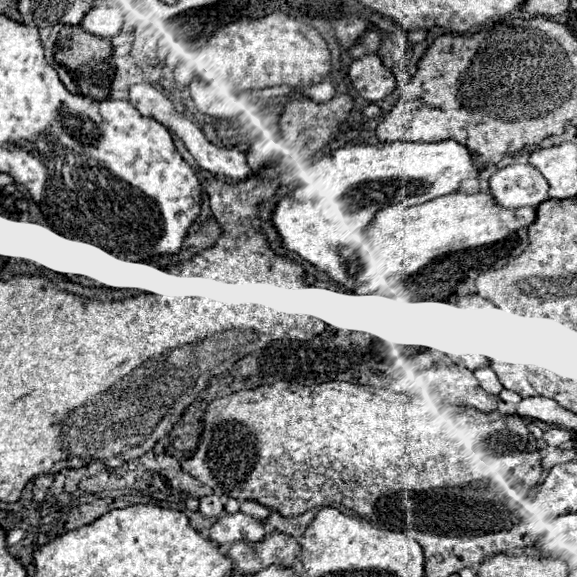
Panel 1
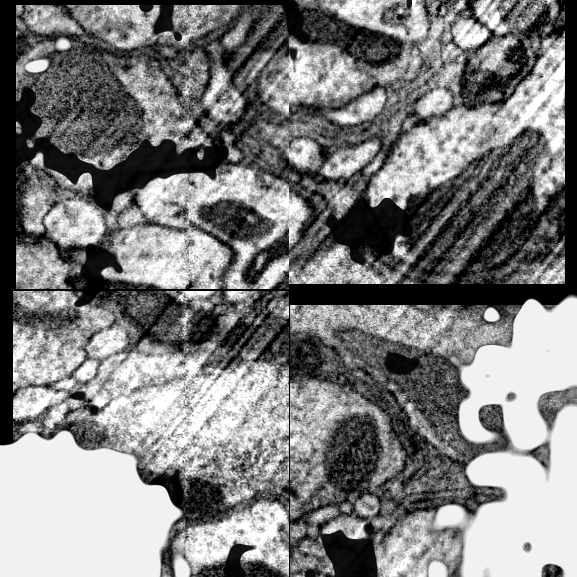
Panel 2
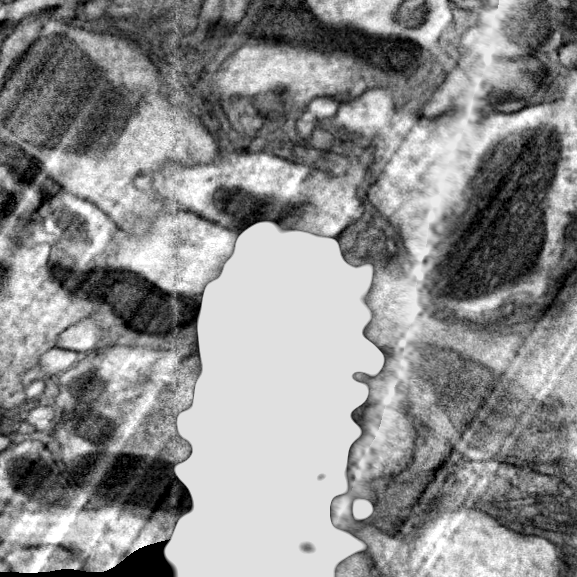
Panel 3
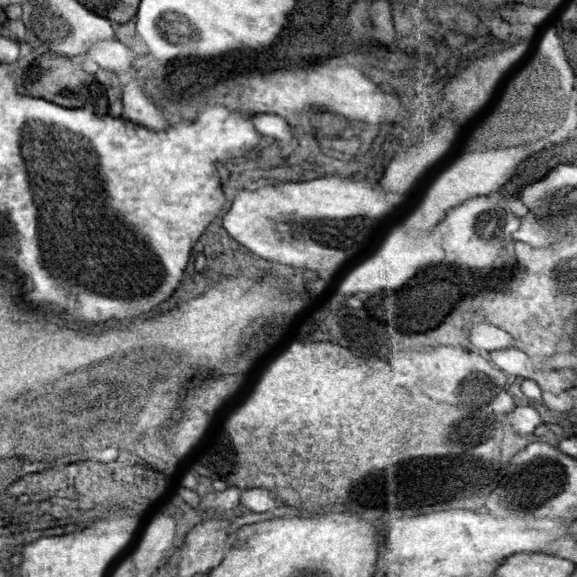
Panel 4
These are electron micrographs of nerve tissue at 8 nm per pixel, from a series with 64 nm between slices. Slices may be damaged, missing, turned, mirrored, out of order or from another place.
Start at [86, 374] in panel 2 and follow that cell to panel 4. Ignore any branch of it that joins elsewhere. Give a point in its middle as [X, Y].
[515, 361]

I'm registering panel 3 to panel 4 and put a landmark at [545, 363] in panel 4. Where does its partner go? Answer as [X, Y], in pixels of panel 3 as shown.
[21, 363]

